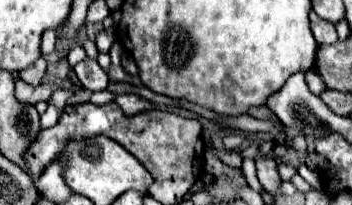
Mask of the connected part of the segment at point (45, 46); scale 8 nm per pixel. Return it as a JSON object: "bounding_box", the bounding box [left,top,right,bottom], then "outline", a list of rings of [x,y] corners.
{"bounding_box":[41,30,57,55],"outline":[[[46,30],[41,39],[41,53],[42,55],[49,54],[54,51],[57,42],[57,34],[54,30]]]}

